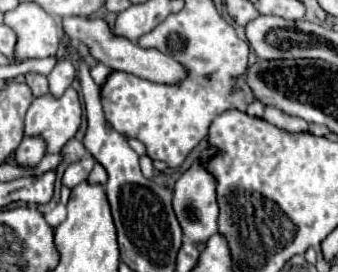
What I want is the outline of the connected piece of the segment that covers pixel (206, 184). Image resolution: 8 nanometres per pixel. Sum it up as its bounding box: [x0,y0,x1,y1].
[173,146,219,242]

